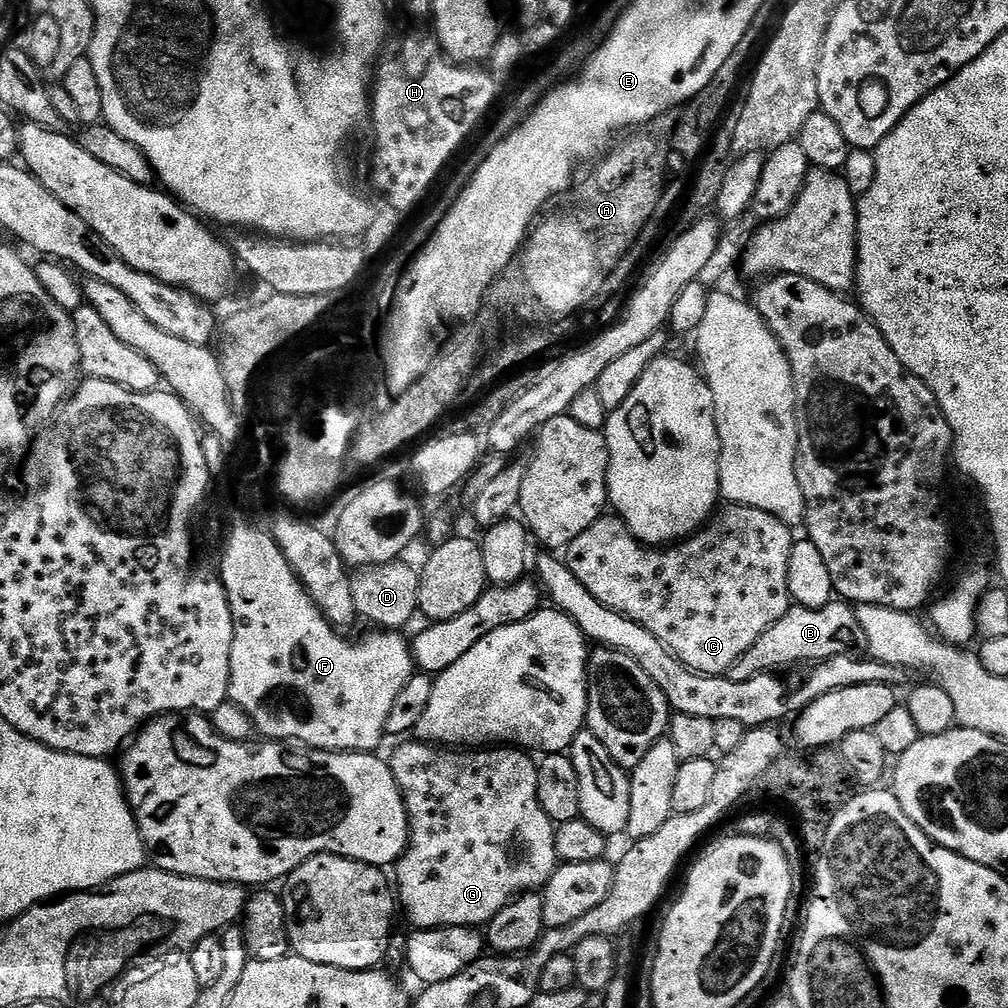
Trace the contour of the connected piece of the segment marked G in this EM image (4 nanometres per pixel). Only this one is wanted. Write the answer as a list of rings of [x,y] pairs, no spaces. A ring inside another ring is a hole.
[[[400,742],[390,755],[394,782],[398,782],[398,790],[404,799],[404,805],[408,811],[408,848],[403,856],[396,861],[394,871],[394,888],[398,893],[398,904],[408,915],[408,920],[417,929],[422,928],[449,928],[450,926],[462,926],[463,928],[479,929],[487,926],[506,906],[525,892],[534,892],[543,889],[549,878],[556,873],[558,861],[554,850],[554,838],[556,837],[556,825],[542,810],[538,802],[538,774],[536,773],[537,761],[531,760],[527,751],[515,746],[492,746],[487,750],[449,750],[444,746],[433,746],[423,742]]]

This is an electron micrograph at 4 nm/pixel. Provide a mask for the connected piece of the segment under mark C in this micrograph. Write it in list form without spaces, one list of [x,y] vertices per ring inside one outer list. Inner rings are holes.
[[[728,504],[721,507],[699,532],[693,532],[683,540],[667,546],[649,546],[640,543],[619,516],[605,514],[594,522],[594,526],[590,526],[590,530],[582,530],[582,534],[578,534],[574,542],[570,542],[562,559],[570,574],[574,574],[574,578],[578,578],[578,582],[582,582],[582,586],[586,586],[586,590],[590,590],[590,594],[594,594],[594,598],[602,602],[602,606],[638,622],[638,626],[646,626],[646,630],[650,630],[650,634],[654,634],[658,642],[665,644],[672,655],[678,657],[691,672],[700,672],[704,676],[723,676],[730,670],[730,666],[734,666],[734,662],[738,662],[738,658],[742,658],[742,654],[746,654],[746,650],[750,650],[750,646],[754,646],[754,642],[758,642],[758,638],[762,638],[762,634],[766,634],[766,630],[770,630],[770,626],[774,626],[774,622],[778,622],[778,618],[782,618],[782,614],[788,612],[792,604],[792,595],[788,589],[788,559],[794,543],[792,532],[789,525],[782,523],[778,517],[766,510]]]

